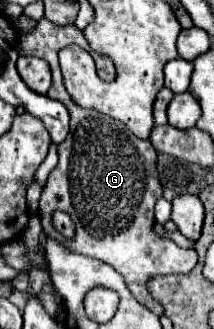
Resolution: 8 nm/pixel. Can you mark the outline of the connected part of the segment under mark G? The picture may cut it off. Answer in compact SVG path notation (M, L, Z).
M40 19L36 31L30 35L20 35L16 43L16 51L20 55L34 55L50 63L54 83L48 91L48 97L62 101L70 113L70 133L66 141L58 145L58 165L48 175L48 183L40 197L42 231L48 239L56 239L58 235L50 221L52 211L68 211L76 225L76 237L74 241L64 239L64 247L74 253L88 255L112 265L124 277L124 283L136 297L136 301L158 313L158 303L150 299L150 293L146 291L146 281L154 275L188 273L194 269L198 255L196 249L178 247L174 241L160 239L152 231L152 225L156 221L154 203L158 197L162 197L162 185L156 173L156 151L152 143L132 135L124 123L76 107L70 95L66 93L56 49L62 49L72 43L90 53L90 45L86 43L80 29L76 29L74 25L54 27L46 19Z

